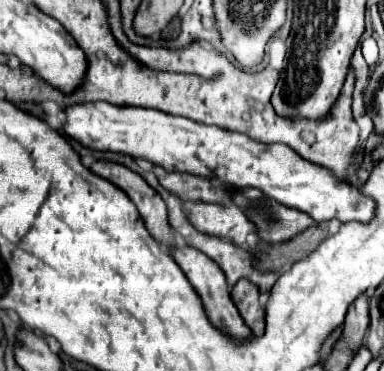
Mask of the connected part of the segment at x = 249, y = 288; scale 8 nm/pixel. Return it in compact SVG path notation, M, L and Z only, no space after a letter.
M241 279L231 289L231 297L233 297L243 321L247 323L247 327L255 335L263 335L263 331L265 331L265 307L261 305L259 289L255 285L251 285L251 281Z

